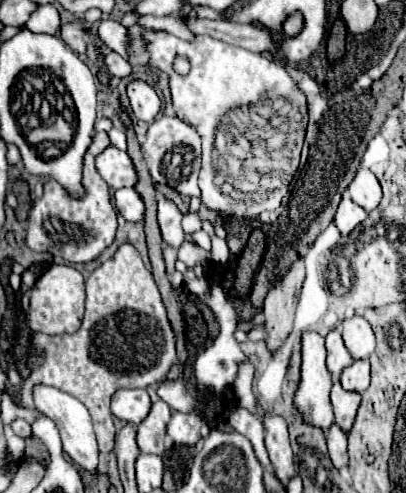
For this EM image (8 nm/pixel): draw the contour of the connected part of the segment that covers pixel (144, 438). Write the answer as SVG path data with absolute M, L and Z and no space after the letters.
M165 401L153 403L149 415L143 419L143 423L137 427L137 445L141 453L153 453L163 455L163 439L165 439L165 425L171 417L171 409Z

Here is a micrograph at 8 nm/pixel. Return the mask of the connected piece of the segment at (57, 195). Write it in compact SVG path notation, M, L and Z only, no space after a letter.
M105 131L95 133L93 143L85 155L85 187L89 195L85 199L69 199L61 187L57 187L55 179L45 181L43 197L33 203L29 211L29 227L27 227L27 247L33 251L47 251L55 257L63 257L69 263L87 263L99 257L115 239L117 231L117 211L113 209L109 185L95 169L95 157L103 153L111 145L109 135Z

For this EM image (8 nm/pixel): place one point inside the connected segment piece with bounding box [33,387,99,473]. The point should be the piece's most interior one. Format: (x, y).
(69, 414)

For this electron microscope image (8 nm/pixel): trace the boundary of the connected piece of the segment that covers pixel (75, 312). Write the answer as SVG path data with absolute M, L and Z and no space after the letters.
M53 265L31 289L31 307L27 313L29 327L47 335L75 333L81 327L85 311L85 281L83 275L69 265Z

